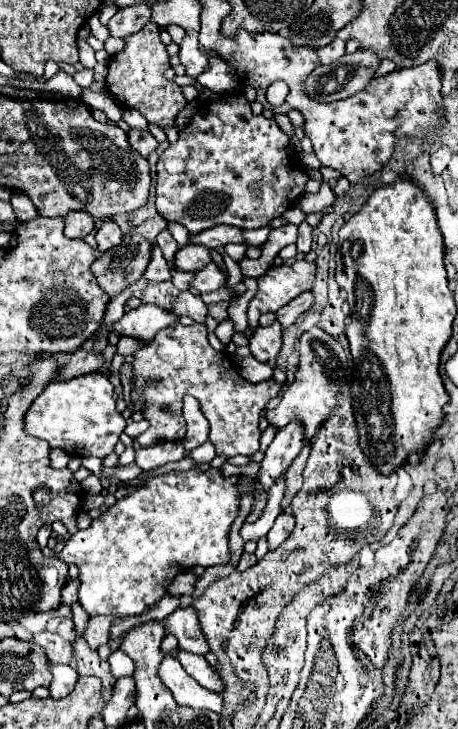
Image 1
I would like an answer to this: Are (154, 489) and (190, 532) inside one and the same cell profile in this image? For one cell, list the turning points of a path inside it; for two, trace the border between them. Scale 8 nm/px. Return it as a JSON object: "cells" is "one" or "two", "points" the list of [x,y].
{"cells":"one","points":[[159,501],[171,510]]}

